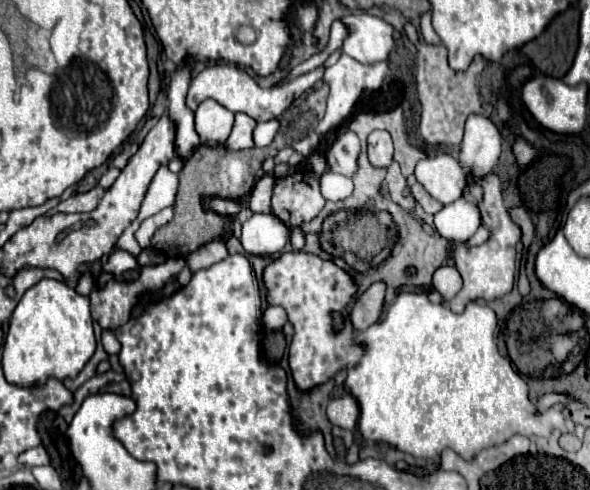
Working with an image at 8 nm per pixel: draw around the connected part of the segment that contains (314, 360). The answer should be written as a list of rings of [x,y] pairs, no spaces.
[[[284,252],[266,266],[264,282],[268,288],[268,304],[282,306],[294,326],[290,368],[300,390],[322,384],[334,378],[340,368],[350,368],[350,364],[358,362],[362,356],[362,346],[358,346],[354,340],[348,316],[342,332],[334,332],[330,318],[332,310],[346,314],[346,306],[356,292],[356,280],[348,272],[340,270],[334,262],[324,262],[308,252]]]

